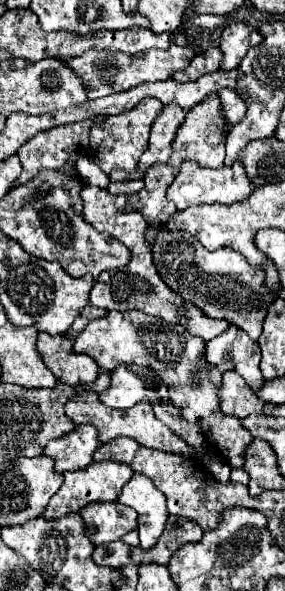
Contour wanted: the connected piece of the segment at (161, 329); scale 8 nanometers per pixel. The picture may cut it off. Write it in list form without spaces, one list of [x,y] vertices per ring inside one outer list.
[[[111,311],[103,319],[91,321],[81,335],[75,339],[75,353],[85,353],[95,359],[103,371],[113,371],[119,365],[145,365],[157,371],[161,381],[169,389],[169,399],[181,409],[181,415],[189,423],[197,423],[205,435],[205,441],[215,453],[229,465],[241,467],[245,463],[245,447],[251,443],[251,435],[241,427],[239,417],[227,417],[219,407],[219,387],[223,373],[233,369],[233,361],[221,365],[211,365],[205,357],[205,341],[193,337],[183,329],[183,325],[173,325],[161,321],[159,317],[145,315],[141,311],[117,313]]]

